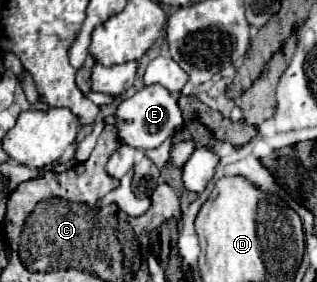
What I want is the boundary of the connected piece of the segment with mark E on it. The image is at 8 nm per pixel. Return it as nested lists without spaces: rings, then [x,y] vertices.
[[[153,84],[151,88],[145,86],[143,90],[135,92],[131,98],[123,100],[117,106],[115,128],[117,128],[117,138],[121,144],[133,146],[137,150],[151,150],[163,144],[175,132],[179,132],[183,128],[183,118],[181,118],[177,100],[167,92],[167,88]]]

